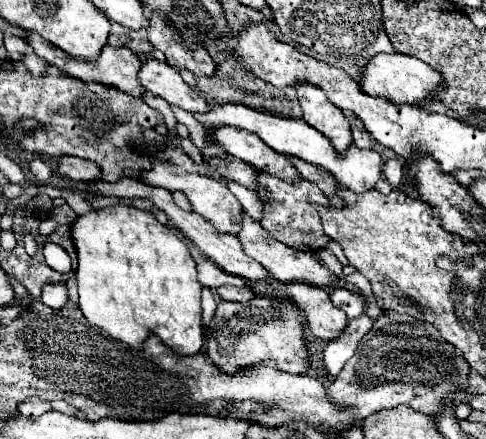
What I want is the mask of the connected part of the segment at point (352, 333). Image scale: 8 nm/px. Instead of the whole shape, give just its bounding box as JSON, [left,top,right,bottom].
[324,314,372,376]

